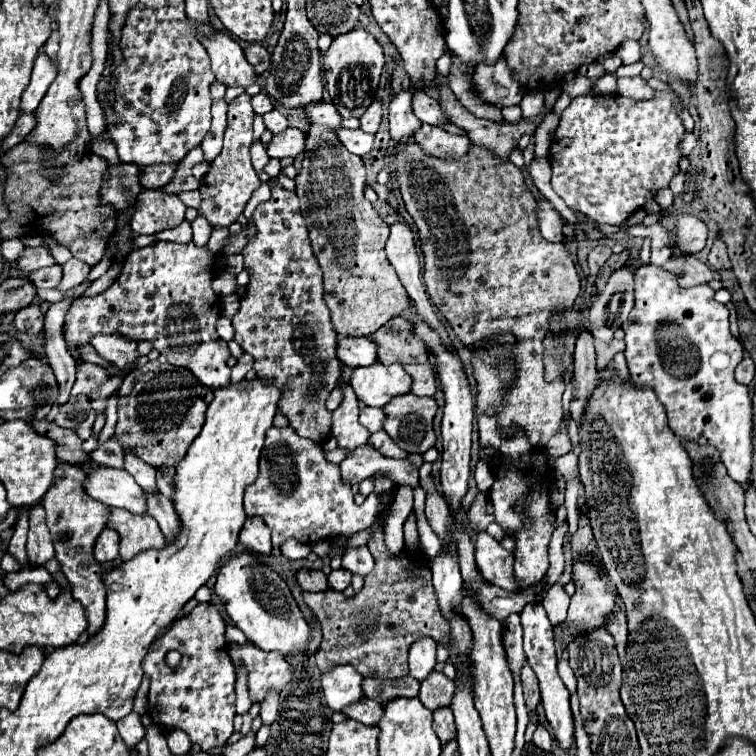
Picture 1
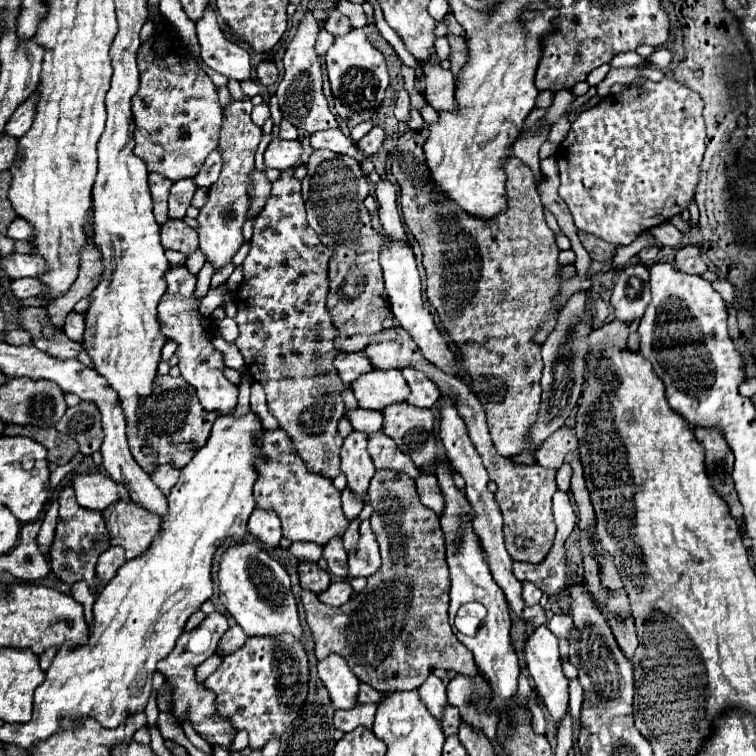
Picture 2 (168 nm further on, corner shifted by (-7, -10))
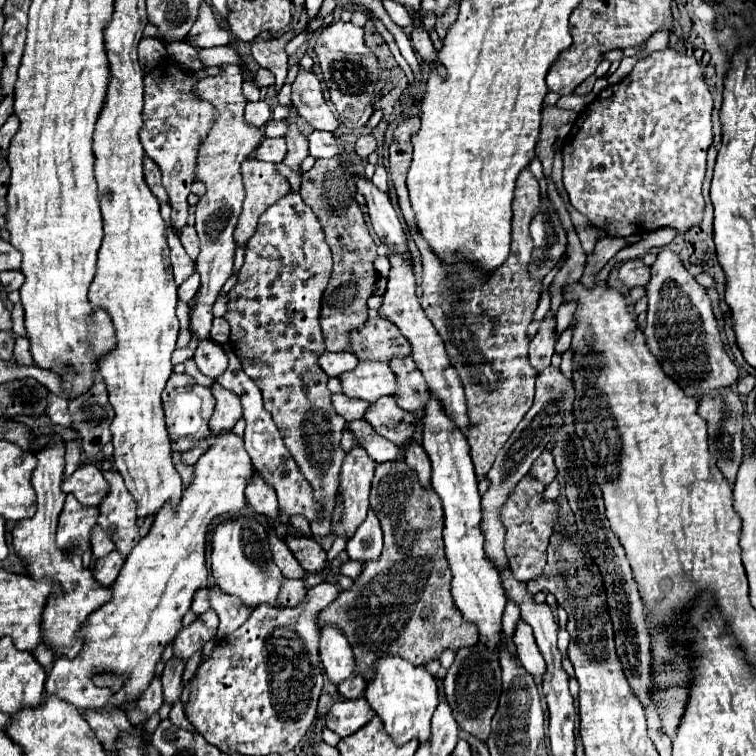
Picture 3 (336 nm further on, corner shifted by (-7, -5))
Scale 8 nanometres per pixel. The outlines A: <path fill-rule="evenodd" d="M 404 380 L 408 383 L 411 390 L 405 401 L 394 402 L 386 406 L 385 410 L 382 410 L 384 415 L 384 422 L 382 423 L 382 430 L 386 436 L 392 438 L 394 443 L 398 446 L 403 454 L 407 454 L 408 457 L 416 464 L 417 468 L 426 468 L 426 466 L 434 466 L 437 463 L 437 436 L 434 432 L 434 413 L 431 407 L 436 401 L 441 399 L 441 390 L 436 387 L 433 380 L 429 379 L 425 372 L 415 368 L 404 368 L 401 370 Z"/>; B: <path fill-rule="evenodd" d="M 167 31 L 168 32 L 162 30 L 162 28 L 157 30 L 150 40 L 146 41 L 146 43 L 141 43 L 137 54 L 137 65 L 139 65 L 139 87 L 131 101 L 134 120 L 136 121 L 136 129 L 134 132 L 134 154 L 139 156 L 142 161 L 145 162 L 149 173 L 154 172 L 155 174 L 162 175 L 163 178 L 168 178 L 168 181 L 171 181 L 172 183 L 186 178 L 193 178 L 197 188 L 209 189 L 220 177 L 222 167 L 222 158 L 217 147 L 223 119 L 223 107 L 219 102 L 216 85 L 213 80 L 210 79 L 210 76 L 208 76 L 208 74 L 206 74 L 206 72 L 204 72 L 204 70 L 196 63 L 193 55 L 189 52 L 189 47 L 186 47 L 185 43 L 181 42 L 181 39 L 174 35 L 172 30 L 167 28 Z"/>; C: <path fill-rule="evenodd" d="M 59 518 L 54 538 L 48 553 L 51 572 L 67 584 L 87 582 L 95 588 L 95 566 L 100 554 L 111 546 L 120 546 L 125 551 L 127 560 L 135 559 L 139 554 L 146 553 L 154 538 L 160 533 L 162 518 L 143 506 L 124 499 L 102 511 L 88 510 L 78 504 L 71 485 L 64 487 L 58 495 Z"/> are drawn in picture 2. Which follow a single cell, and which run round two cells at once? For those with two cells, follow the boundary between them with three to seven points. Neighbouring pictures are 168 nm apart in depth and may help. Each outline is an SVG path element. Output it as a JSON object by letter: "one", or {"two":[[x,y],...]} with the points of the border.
{"A":{"two":[[404,401],[414,406],[428,407],[430,409]]},"B":{"two":[[216,149],[205,159],[200,169],[193,176],[194,178]]},"C":{"two":[[101,511],[106,528],[110,544]]}}

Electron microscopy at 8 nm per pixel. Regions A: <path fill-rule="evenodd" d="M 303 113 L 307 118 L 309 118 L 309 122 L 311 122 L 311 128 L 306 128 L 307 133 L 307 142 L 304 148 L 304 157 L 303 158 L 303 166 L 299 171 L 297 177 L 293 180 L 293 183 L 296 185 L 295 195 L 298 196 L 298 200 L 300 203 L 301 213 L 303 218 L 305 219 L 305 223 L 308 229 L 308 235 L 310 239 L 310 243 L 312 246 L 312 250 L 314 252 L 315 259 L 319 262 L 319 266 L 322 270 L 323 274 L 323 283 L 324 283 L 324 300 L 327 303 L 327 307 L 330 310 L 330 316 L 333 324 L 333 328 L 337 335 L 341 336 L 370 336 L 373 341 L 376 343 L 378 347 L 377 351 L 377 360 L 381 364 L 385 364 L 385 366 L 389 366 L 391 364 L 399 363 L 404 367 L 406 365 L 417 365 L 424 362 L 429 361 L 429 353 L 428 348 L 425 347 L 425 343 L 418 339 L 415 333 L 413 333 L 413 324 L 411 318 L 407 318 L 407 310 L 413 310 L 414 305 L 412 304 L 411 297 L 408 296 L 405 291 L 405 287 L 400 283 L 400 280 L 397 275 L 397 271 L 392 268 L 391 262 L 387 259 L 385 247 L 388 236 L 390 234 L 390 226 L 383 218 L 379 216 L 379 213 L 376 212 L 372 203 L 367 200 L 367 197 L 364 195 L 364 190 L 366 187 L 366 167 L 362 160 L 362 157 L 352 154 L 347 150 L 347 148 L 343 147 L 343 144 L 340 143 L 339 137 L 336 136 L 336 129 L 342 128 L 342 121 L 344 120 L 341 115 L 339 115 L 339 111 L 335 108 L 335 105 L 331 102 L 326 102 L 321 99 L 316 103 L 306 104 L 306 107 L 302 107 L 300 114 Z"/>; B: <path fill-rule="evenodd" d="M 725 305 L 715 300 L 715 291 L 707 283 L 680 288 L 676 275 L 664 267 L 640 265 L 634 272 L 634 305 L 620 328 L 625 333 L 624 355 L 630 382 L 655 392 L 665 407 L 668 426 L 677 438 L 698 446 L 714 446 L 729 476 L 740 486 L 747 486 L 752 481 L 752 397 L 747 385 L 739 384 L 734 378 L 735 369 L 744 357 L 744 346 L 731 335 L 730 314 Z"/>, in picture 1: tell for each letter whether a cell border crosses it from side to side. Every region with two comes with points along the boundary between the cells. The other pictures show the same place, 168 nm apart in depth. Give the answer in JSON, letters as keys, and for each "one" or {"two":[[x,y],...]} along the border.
{"A":{"two":[[404,315],[395,315],[369,335]]},"B":"one"}

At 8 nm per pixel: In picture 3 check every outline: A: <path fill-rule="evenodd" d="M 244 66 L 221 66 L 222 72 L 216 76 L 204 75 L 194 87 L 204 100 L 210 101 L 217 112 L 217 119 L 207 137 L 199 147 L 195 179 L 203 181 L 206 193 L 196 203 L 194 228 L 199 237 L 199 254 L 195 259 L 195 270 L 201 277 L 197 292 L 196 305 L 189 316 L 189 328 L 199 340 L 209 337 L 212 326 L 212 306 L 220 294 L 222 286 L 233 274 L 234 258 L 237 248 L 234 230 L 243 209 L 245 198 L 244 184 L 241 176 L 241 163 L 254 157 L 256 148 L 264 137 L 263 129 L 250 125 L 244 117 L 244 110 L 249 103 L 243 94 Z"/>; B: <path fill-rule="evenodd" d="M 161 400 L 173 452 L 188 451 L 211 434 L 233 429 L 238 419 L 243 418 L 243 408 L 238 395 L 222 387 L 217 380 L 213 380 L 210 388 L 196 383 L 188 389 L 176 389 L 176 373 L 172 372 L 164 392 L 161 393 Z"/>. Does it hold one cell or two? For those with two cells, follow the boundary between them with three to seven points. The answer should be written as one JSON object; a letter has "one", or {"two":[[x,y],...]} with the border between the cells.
{"A":"one","B":{"two":[[209,388],[214,399],[214,405],[208,419],[208,426],[213,433]]}}

